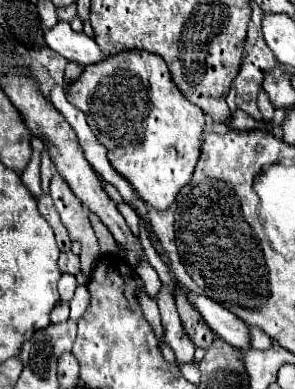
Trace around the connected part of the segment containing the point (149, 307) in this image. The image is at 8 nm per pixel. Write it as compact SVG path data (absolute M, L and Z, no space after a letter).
M145 289L139 291L138 300L145 319L152 327L156 338L161 340L163 338L163 327L156 300L148 296Z

